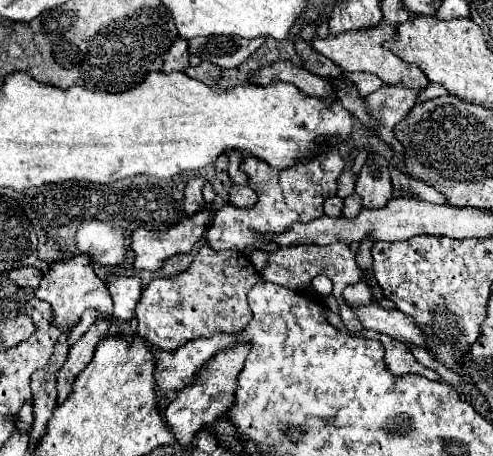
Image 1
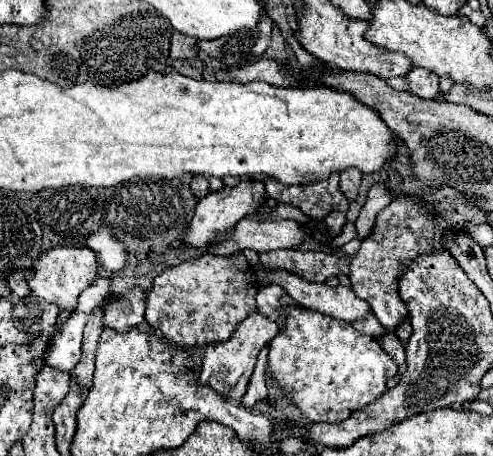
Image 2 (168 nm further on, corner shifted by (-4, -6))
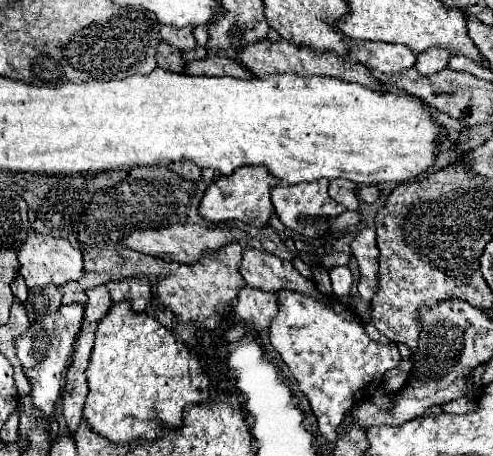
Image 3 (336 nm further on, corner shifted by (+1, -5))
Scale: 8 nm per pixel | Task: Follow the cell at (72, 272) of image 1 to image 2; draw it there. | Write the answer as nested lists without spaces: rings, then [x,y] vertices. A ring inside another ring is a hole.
[[[53,247],[49,251],[43,251],[33,261],[33,269],[35,275],[29,279],[31,291],[37,297],[43,297],[49,303],[59,305],[65,311],[75,311],[77,297],[97,277],[97,259],[95,253],[91,253],[87,247]]]

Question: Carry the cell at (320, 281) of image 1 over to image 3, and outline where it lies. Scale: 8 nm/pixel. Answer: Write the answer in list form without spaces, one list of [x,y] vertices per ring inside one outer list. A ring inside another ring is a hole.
[[[336,266],[330,270],[330,280],[332,280],[332,288],[336,296],[346,296],[350,294],[352,288],[352,272],[348,270],[348,266]]]

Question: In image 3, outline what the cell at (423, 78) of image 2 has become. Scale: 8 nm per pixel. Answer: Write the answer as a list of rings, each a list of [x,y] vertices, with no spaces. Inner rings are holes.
[[[436,48],[436,50],[428,50],[428,52],[424,52],[424,54],[418,54],[414,68],[416,68],[420,74],[436,74],[438,70],[446,68],[448,58],[450,58],[448,50],[438,50],[438,48]]]

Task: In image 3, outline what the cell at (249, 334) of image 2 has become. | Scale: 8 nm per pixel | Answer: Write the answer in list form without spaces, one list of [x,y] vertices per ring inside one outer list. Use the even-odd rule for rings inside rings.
[[[250,286],[240,290],[234,306],[234,316],[238,322],[246,324],[254,332],[264,332],[270,328],[274,314],[278,314],[276,294],[268,294]]]

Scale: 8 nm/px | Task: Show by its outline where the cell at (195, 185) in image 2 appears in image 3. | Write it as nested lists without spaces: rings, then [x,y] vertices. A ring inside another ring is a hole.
[[[176,162],[174,164],[174,172],[176,174],[180,174],[182,178],[186,178],[186,180],[194,180],[194,182],[198,182],[200,178],[202,178],[202,172],[200,172],[200,168],[196,166],[196,164],[192,164],[192,162]]]

